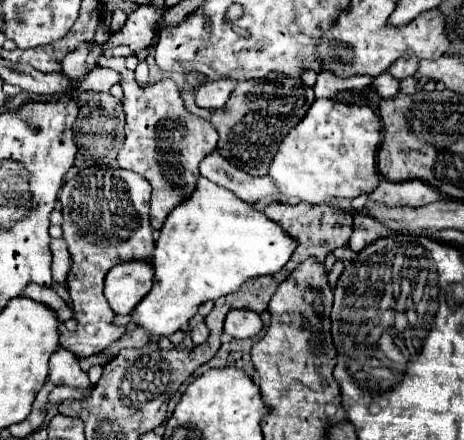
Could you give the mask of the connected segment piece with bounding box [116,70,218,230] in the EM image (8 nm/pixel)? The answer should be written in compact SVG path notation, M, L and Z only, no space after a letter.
M132 70L122 72L124 90L124 114L126 114L126 140L118 154L118 166L144 176L152 186L150 200L150 222L158 230L166 216L192 196L200 178L200 162L216 150L218 132L216 128L186 110L182 94L174 80L164 78L156 84L140 86Z

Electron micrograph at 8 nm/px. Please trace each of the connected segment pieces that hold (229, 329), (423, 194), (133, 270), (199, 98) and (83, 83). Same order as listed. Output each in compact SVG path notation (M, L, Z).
M232 310L232 314L226 316L224 332L232 338L252 338L262 330L262 320L252 310Z
M380 178L378 186L372 190L368 200L382 202L386 206L422 206L442 198L440 192L422 180L408 180L408 182L388 182Z
M146 260L116 264L106 274L106 300L116 314L130 314L152 288L152 268Z
M220 78L214 82L206 82L196 92L196 104L202 108L220 108L228 100L228 94L234 90L232 78Z
M97 67L94 72L88 72L88 76L84 76L80 80L78 92L94 91L94 92L108 92L112 84L118 84L120 76L116 71L109 68Z

